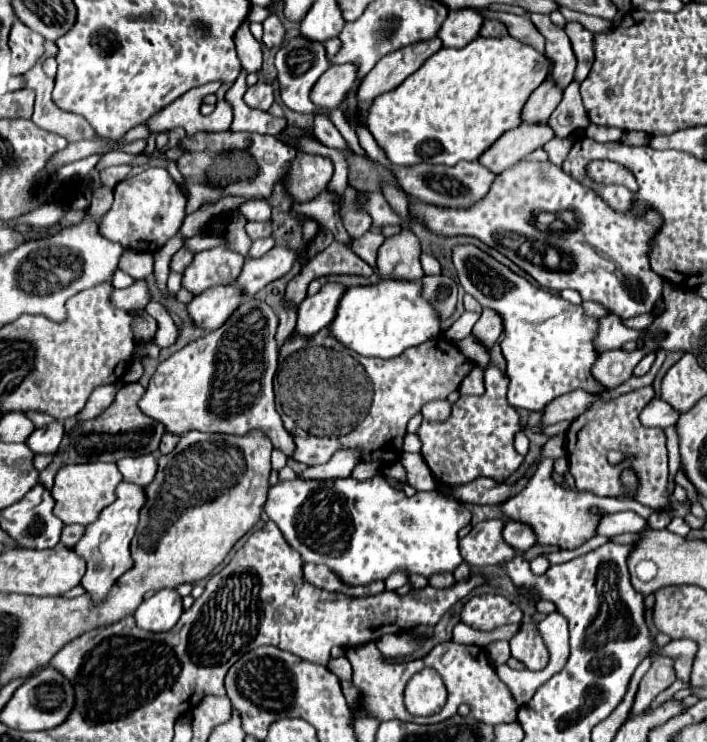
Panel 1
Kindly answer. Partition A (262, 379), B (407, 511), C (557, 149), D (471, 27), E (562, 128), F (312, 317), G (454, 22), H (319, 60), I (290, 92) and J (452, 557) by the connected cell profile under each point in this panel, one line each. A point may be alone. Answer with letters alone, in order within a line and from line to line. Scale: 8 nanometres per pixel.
A
B J
C
D G
E
F
H I

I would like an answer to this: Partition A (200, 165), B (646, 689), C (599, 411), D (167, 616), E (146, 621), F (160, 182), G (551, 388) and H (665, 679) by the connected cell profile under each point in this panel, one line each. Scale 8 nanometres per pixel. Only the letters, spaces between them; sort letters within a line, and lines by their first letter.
A
B H
C
D E
F
G

